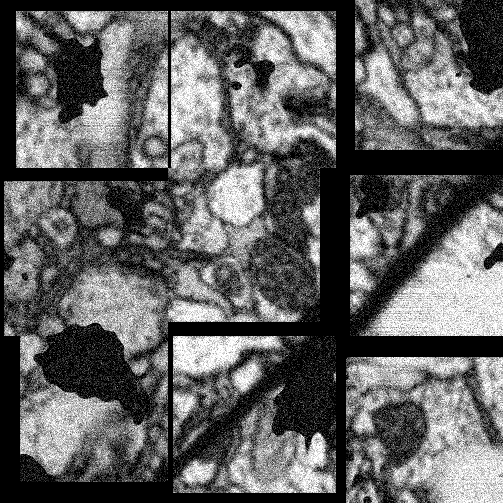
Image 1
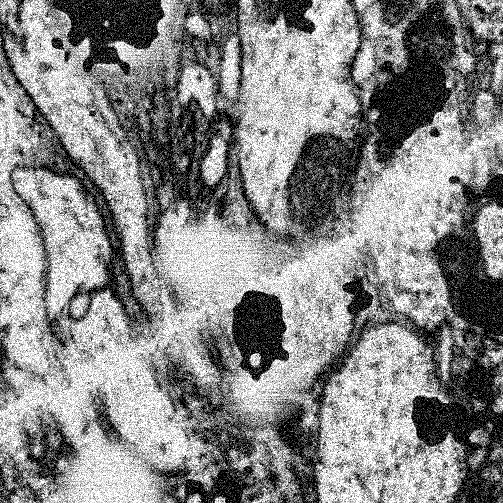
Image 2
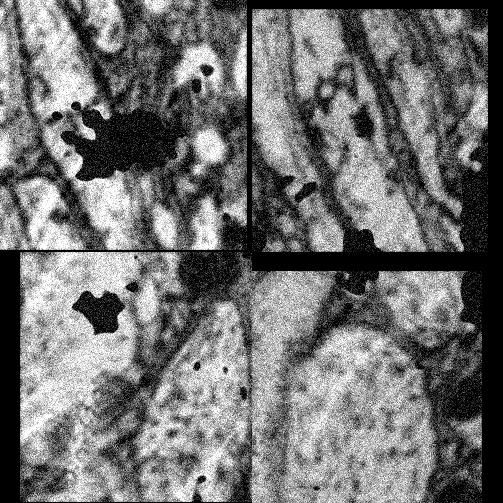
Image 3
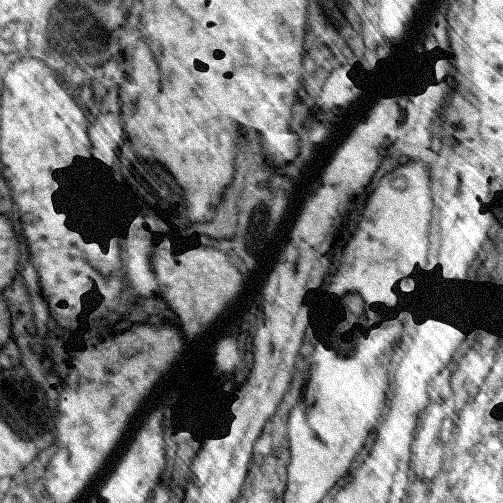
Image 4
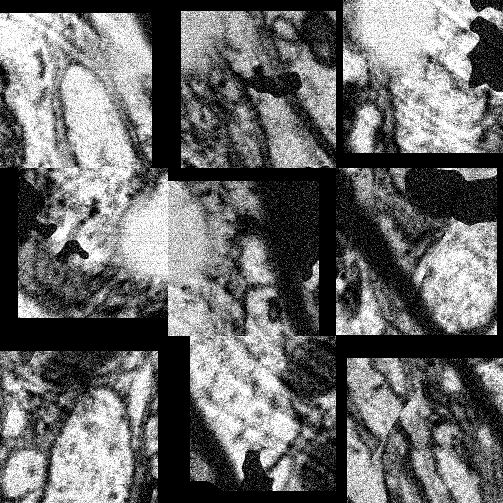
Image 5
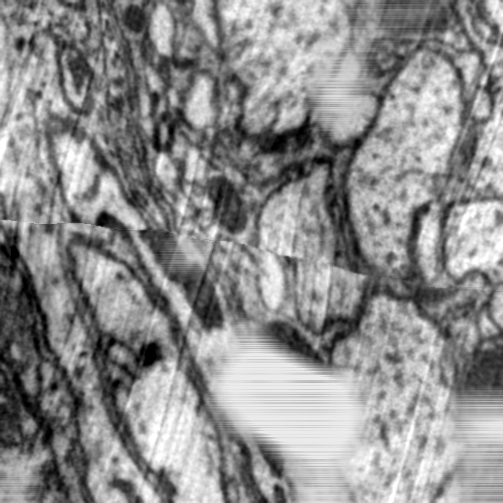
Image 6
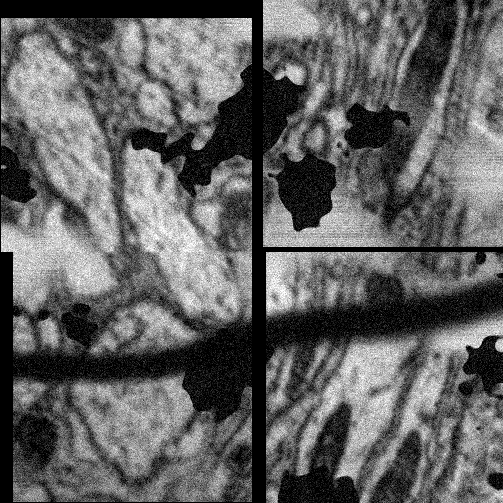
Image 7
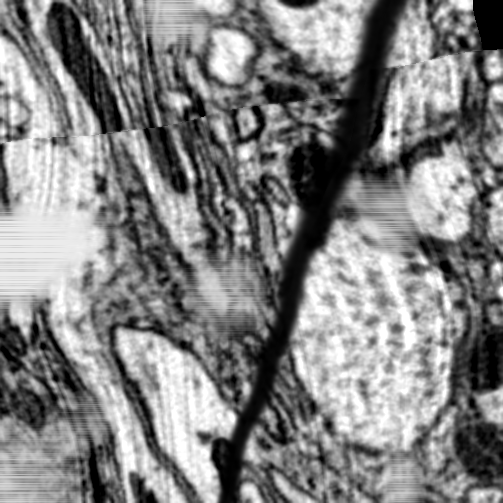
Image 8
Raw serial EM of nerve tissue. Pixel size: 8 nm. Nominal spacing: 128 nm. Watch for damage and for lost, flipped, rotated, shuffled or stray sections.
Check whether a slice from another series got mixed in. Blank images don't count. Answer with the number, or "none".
1

